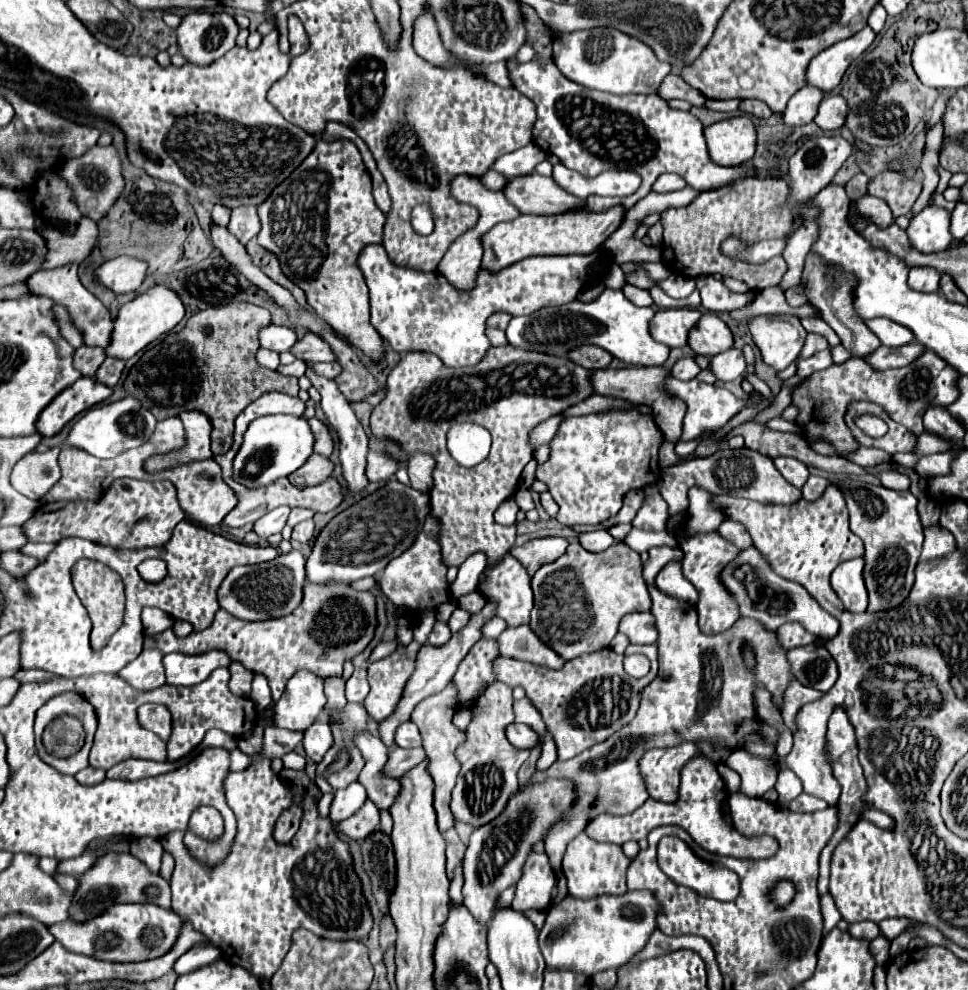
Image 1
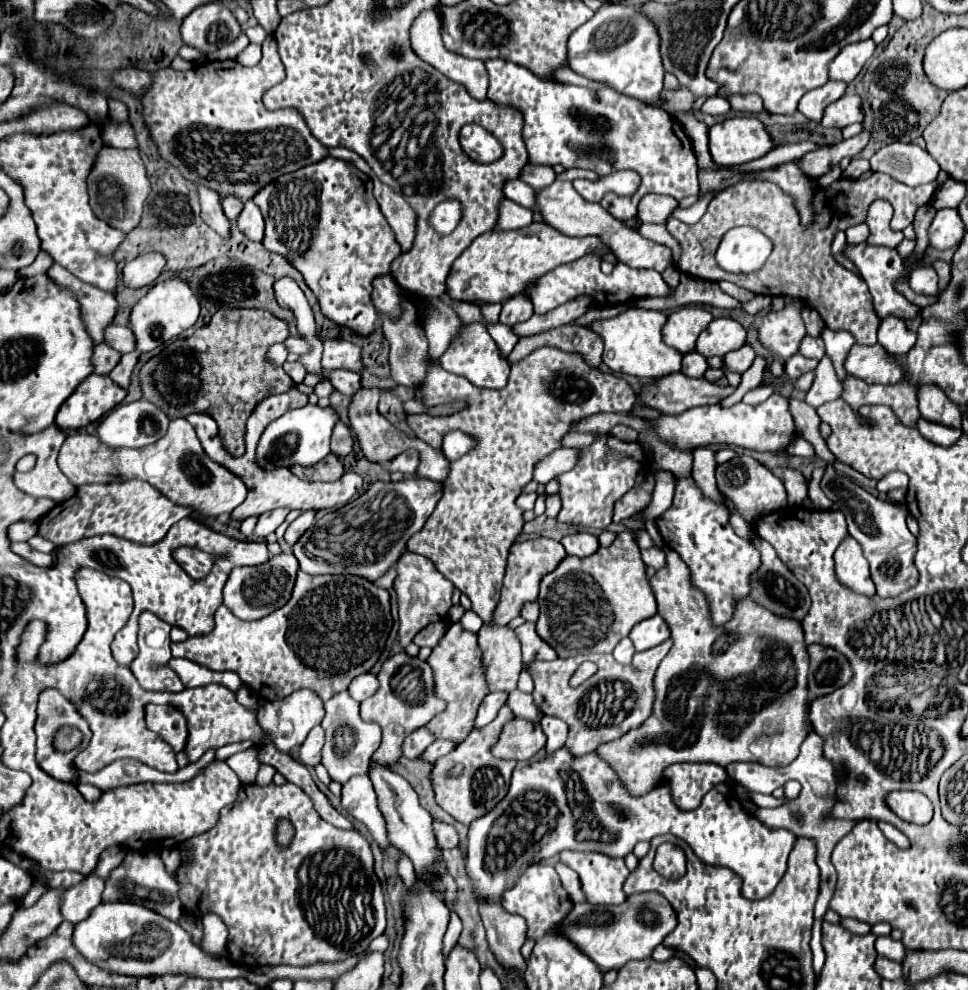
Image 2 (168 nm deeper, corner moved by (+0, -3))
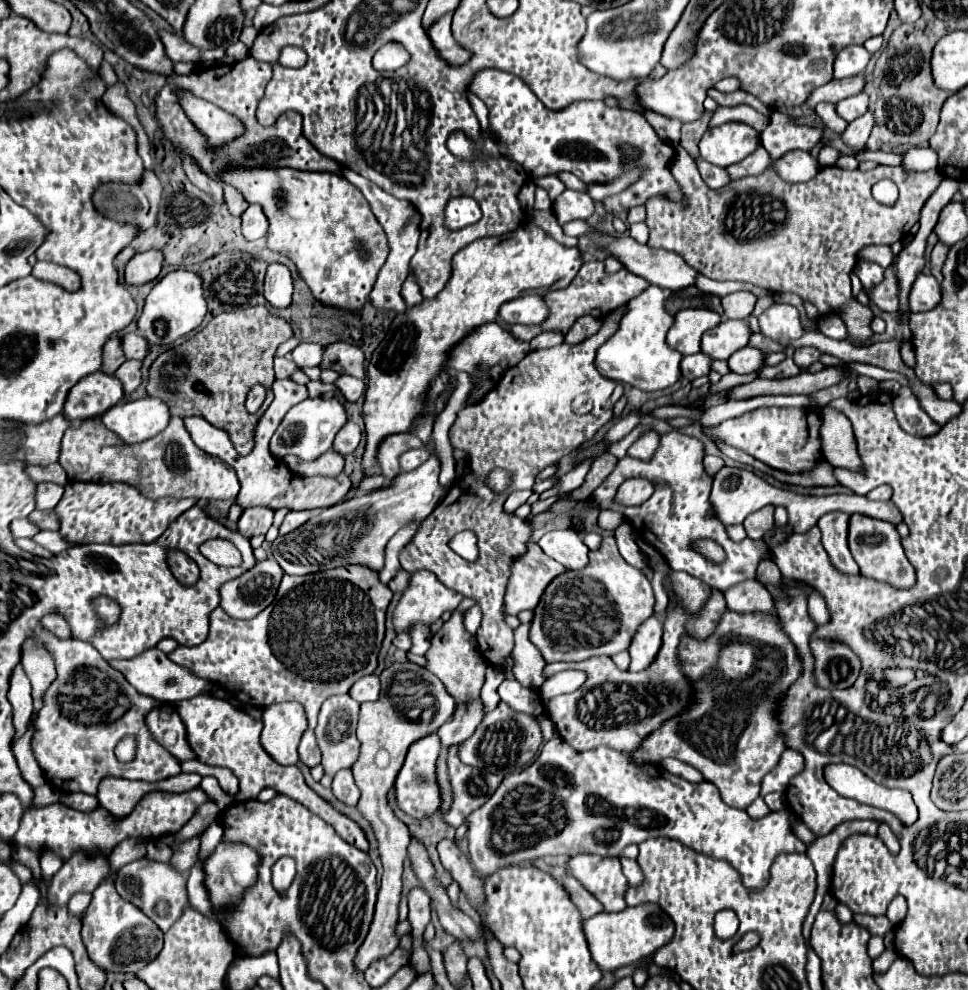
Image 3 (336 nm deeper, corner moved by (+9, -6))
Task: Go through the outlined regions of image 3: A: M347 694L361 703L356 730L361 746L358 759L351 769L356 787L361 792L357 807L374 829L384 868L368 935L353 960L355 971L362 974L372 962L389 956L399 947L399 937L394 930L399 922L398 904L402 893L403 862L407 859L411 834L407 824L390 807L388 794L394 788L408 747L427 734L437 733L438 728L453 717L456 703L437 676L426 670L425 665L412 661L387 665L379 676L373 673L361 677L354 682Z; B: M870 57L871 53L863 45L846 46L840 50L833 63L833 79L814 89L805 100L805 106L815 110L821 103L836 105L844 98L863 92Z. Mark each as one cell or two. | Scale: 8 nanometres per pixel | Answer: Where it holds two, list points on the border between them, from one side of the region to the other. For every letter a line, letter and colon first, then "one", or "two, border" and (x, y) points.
A: two, border (379, 676), (380, 690), (378, 696), (374, 700), (361, 703)
B: two, border (864, 73), (848, 77), (833, 79)

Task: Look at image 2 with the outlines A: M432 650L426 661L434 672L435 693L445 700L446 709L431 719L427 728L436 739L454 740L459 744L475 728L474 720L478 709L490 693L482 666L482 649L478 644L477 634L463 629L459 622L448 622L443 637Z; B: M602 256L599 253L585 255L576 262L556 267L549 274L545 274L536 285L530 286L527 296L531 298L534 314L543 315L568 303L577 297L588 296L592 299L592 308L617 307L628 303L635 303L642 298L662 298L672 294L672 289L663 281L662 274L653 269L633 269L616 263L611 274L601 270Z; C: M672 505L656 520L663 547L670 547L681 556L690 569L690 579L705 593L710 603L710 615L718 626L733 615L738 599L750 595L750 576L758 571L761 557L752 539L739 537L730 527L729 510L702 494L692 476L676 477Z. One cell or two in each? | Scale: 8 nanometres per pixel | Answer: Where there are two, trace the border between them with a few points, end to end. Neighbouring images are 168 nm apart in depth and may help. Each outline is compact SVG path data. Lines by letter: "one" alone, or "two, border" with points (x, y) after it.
A: one
B: one
C: one

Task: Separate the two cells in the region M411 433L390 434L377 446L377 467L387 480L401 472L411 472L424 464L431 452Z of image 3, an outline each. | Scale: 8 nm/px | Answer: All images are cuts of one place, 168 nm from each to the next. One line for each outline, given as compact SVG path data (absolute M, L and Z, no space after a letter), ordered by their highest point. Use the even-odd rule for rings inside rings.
M411 433L390 434L381 439L377 446L377 467L380 474L387 480L392 479L401 473L399 468L399 456L407 450L422 448L424 444Z
M422 447L418 449L407 450L399 456L399 468L401 472L411 472L421 464L424 464L430 458L431 452Z

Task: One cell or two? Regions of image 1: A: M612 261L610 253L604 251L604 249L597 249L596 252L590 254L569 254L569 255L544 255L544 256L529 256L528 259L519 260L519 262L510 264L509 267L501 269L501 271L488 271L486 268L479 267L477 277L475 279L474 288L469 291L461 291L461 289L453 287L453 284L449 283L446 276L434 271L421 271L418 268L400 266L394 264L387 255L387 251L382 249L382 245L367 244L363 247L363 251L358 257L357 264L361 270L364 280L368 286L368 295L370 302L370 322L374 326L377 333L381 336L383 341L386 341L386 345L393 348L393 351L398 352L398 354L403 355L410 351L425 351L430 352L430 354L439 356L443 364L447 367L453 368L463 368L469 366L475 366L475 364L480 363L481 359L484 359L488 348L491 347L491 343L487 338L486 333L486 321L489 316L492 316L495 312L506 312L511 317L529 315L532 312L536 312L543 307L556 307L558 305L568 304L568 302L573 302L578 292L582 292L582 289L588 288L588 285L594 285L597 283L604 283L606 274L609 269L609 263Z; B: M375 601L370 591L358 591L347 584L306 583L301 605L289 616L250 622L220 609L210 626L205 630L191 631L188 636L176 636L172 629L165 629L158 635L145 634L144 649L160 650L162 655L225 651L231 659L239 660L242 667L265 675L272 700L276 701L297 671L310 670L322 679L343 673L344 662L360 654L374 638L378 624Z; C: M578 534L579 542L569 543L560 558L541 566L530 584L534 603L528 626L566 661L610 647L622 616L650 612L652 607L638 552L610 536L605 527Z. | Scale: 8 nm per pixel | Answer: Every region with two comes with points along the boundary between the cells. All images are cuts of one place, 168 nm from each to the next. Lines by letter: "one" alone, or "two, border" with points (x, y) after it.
A: one
B: one
C: two, border (620, 541), (600, 552), (589, 551), (578, 543)

